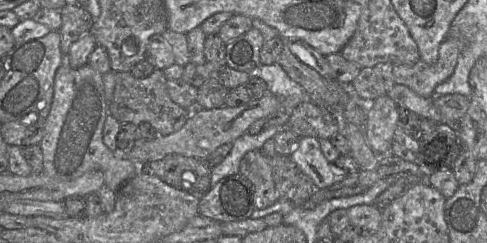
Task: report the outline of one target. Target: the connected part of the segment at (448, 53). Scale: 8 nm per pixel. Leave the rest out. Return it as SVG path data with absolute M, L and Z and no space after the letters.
M446 37L440 44L438 60L427 64L419 60L413 65L394 65L395 84L405 85L417 95L433 98L437 85L453 74L463 43L455 37Z

